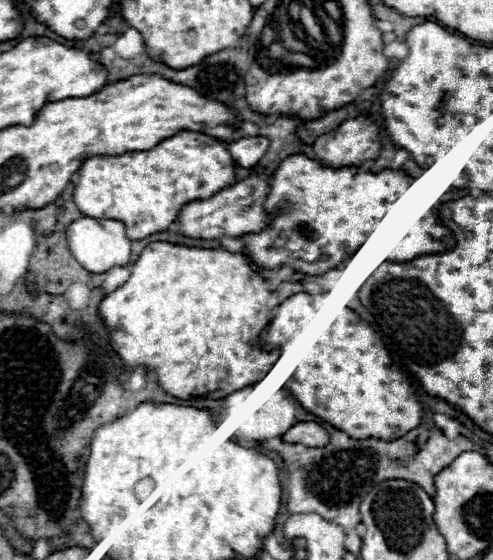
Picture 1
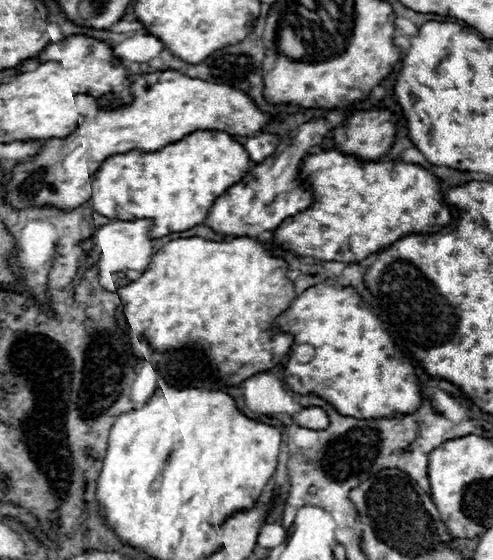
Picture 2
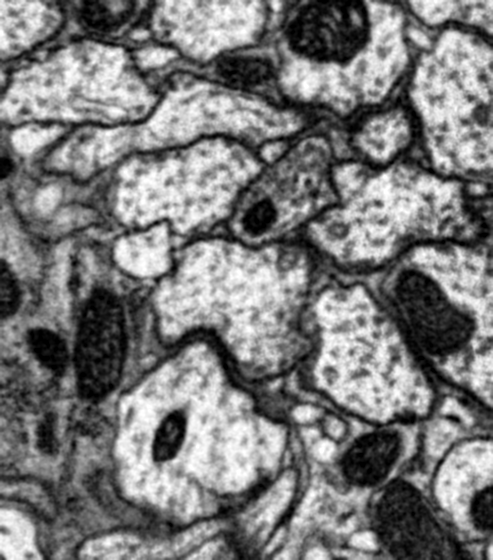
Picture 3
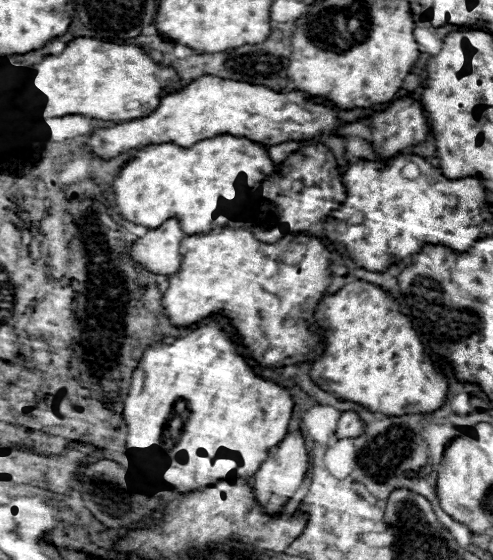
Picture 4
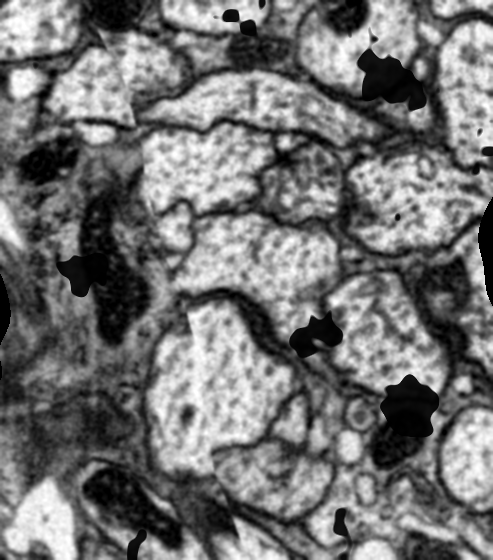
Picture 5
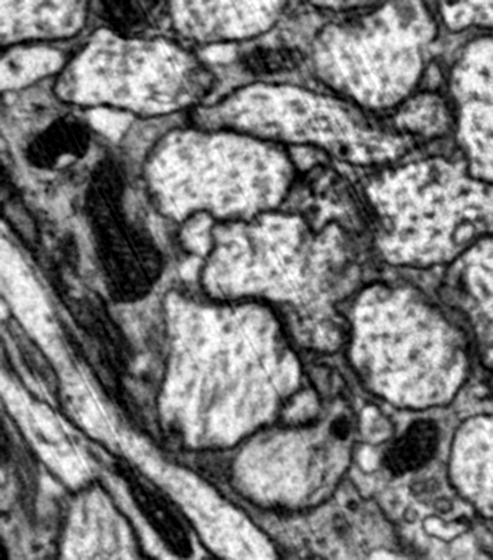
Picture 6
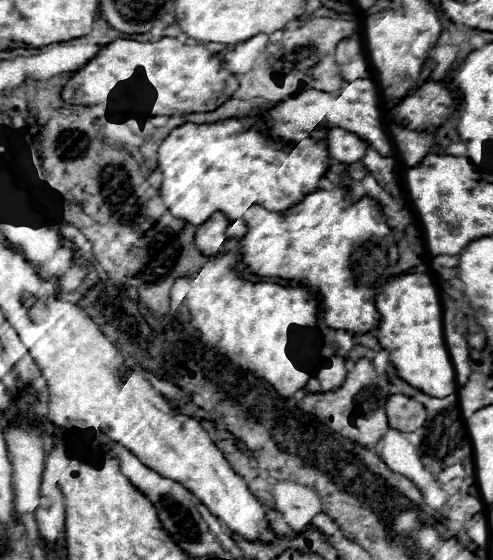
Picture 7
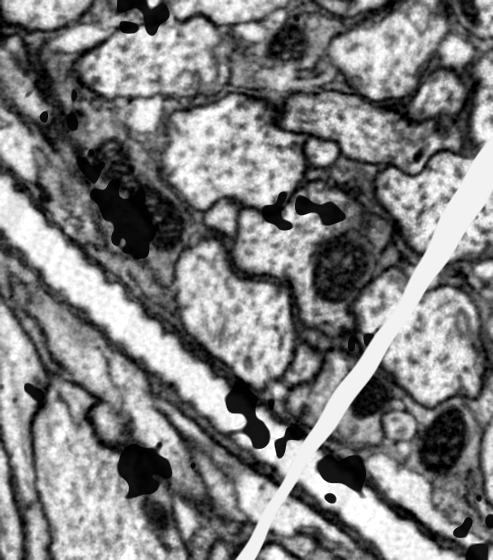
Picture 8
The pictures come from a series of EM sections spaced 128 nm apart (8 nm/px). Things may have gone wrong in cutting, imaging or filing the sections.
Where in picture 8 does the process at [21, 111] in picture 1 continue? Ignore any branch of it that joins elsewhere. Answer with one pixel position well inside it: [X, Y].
[137, 62]

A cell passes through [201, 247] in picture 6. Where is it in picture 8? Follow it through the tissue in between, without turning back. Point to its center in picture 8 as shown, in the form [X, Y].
[223, 217]

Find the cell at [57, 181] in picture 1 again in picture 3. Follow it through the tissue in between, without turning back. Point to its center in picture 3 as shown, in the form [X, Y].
[188, 108]

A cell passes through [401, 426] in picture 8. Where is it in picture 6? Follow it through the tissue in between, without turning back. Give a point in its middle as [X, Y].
[374, 429]

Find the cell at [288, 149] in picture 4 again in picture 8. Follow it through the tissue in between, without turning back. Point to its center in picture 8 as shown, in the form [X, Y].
[322, 154]

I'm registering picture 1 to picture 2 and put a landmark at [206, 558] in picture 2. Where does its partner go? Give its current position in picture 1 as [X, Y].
[206, 553]

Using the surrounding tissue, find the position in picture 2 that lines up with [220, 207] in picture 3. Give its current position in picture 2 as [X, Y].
[216, 198]

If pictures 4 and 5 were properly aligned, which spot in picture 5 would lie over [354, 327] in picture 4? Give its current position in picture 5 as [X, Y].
[350, 316]

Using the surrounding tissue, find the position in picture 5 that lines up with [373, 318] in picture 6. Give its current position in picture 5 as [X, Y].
[369, 307]

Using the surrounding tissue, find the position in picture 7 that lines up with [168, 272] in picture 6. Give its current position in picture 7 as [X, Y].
[167, 279]

